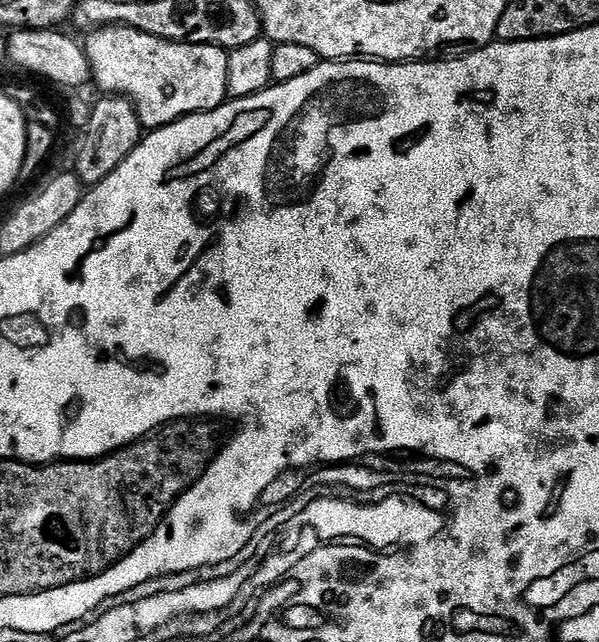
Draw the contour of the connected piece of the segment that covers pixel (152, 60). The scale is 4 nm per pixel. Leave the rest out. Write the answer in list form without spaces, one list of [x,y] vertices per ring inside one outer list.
[[[112,24],[109,28],[98,28],[87,33],[88,40],[83,41],[84,53],[88,56],[88,61],[92,67],[92,80],[101,89],[104,94],[115,94],[118,96],[127,96],[132,104],[138,110],[140,123],[145,129],[155,130],[157,128],[165,128],[168,124],[173,124],[176,120],[180,120],[183,116],[192,116],[196,112],[213,112],[217,106],[225,103],[229,99],[228,95],[228,52],[219,48],[216,44],[183,44],[182,42],[170,42],[158,38],[154,34],[146,34],[142,30],[134,30],[127,28],[121,24]]]

